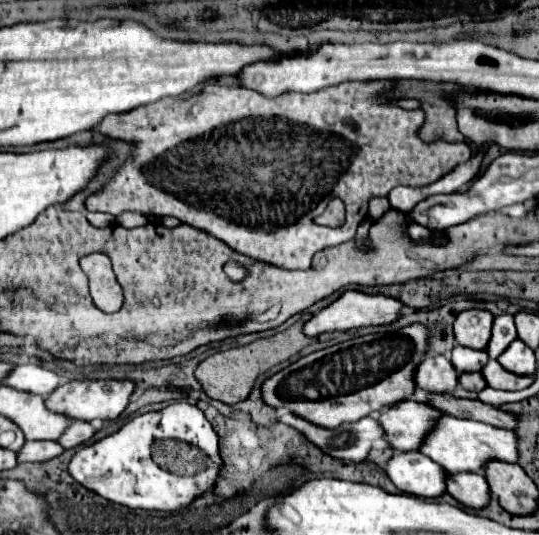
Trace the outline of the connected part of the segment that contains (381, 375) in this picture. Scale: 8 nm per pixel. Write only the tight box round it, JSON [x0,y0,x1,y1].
[263,323,429,427]

